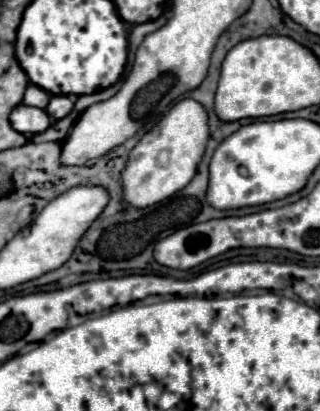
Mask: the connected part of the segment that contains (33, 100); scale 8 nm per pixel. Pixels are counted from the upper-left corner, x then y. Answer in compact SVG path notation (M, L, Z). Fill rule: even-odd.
M29 84L27 90L25 90L25 96L23 96L23 104L27 106L35 106L35 108L45 108L49 102L49 94L45 90L41 90L39 86L35 84Z

